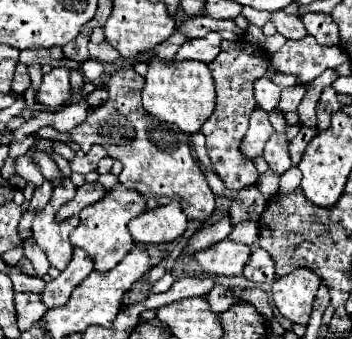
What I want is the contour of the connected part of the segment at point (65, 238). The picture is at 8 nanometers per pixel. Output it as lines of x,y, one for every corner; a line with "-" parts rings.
65,178
63,186
57,186
53,190
49,204
37,212
33,220
33,238
49,258
51,266
57,270
63,270
71,260
73,246
69,244
69,234
79,224
79,218
73,216
69,220
57,222
55,212
75,196
75,190
77,188
71,184
71,180

